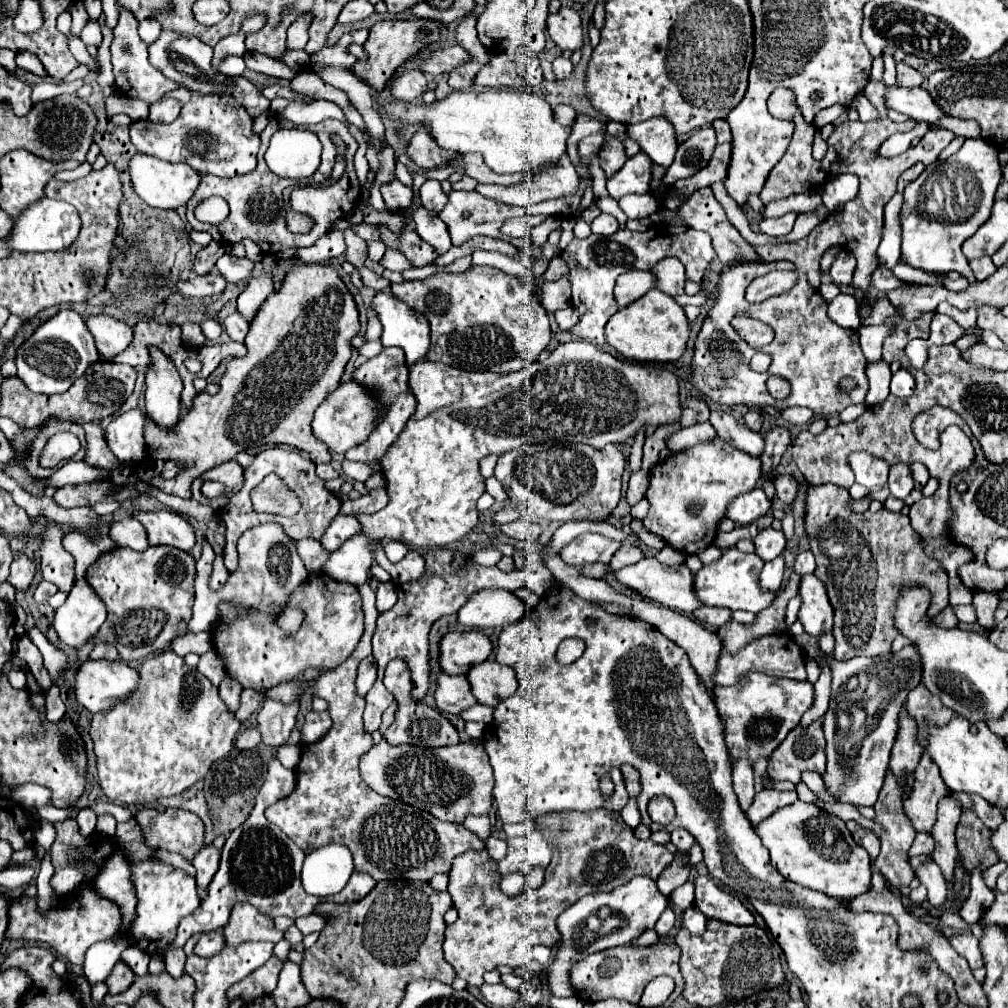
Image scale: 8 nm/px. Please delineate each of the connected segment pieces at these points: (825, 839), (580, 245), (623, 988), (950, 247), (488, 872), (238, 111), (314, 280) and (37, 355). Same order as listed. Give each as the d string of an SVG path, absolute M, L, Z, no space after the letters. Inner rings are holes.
M796 800L790 806L782 806L756 826L756 834L772 852L772 864L786 880L832 898L854 898L870 888L870 856L854 842L838 816L824 812L816 804Z
M652 226L646 232L632 232L628 228L620 228L612 236L600 236L590 234L588 238L574 238L568 244L568 254L578 260L586 268L584 276L578 276L574 272L570 276L572 280L572 306L578 310L580 320L570 330L570 334L576 340L586 340L596 346L604 346L604 326L610 320L614 312L618 312L618 302L614 296L614 286L620 274L626 274L630 270L652 270L654 264L658 264L666 256L678 258L686 266L686 278L694 282L702 282L704 272L708 264L716 258L716 252L712 248L710 234L696 232L690 228L682 228L680 232L670 232L662 226Z
M662 944L662 946L650 946L650 948L630 948L630 946L608 948L576 962L574 968L570 970L570 982L576 990L576 996L584 1002L622 998L632 1004L638 1004L646 984L652 978L660 976L660 972L666 972L666 976L672 976L676 982L676 988L670 996L670 1004L672 1004L682 994L682 988L684 988L684 980L678 970L678 958L680 958L680 948L676 944Z
M970 138L964 142L964 146L950 158L952 164L968 170L968 174L972 174L972 180L966 180L966 200L964 206L952 206L952 214L950 208L948 212L944 210L930 210L928 204L922 204L922 186L926 182L926 178L936 170L936 164L928 166L918 180L910 182L904 190L904 204L900 210L900 226L902 226L902 262L918 268L918 270L926 270L926 272L950 272L956 270L962 276L966 276L970 285L974 285L977 280L968 266L966 256L962 254L960 246L962 242L972 236L990 216L992 204L994 204L994 192L1002 180L1002 170L1000 170L1000 162L998 162L998 150L994 146L990 146L986 140L982 138Z
M606 808L592 812L552 812L538 820L538 828L550 830L548 838L556 844L560 860L546 868L546 878L540 888L525 889L517 898L502 893L498 862L492 860L486 850L464 852L452 862L448 892L458 910L458 920L446 928L444 958L454 966L456 974L472 986L482 986L484 972L498 966L524 966L528 952L536 946L556 948L562 938L556 928L556 918L578 898L610 892L628 884L634 876L656 880L672 862L666 846L634 838L620 814L608 812Z
M228 94L194 96L182 106L180 116L172 124L160 124L150 120L138 120L130 124L130 140L138 152L158 156L166 162L186 162L202 174L238 176L256 168L256 154L260 136L252 132L252 118L246 108L230 102ZM200 138L208 138L210 150L200 154Z
M294 260L294 264L290 266L290 270L282 280L280 290L272 292L266 298L256 318L250 322L250 332L246 334L244 340L248 352L244 358L232 358L228 362L228 368L220 380L218 394L214 396L198 394L194 398L192 410L186 416L182 416L182 420L172 432L162 430L160 426L152 424L152 420L148 420L146 442L150 454L162 460L170 458L180 466L176 478L164 480L160 476L155 476L147 481L148 484L158 486L167 494L190 498L190 484L194 478L202 476L202 472L222 462L236 458L238 452L258 448L260 444L288 444L308 452L310 460L316 464L330 462L328 448L316 436L312 436L310 420L314 410L322 404L322 400L326 400L326 396L334 388L338 388L344 366L350 360L352 350L350 340L358 334L358 330L360 330L360 312L340 274L326 264L302 264Z
M60 310L56 316L46 320L20 348L16 354L18 378L36 394L62 394L86 368L98 362L98 352L84 318L74 310Z

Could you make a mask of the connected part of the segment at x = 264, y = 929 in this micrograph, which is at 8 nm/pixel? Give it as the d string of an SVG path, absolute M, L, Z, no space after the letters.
M236 904L230 916L230 924L222 930L226 936L226 944L238 946L244 942L280 942L284 938L282 932L274 928L270 916L260 914L250 904Z

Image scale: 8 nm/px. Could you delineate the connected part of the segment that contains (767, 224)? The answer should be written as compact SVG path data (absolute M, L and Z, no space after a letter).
M789 212L780 218L766 218L760 222L760 232L770 236L784 236L793 229L798 214Z

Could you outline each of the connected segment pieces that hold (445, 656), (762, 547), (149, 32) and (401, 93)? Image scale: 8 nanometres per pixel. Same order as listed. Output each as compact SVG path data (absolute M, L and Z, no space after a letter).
M450 632L440 640L440 666L450 676L466 674L466 670L488 660L490 656L494 656L494 646L482 632Z
M766 528L766 530L760 530L758 536L754 538L754 544L756 544L756 554L762 558L762 560L774 560L776 556L782 554L782 550L786 548L786 540L784 540L784 534L782 532L776 532L774 528Z
M146 18L146 20L140 22L138 34L140 34L140 38L142 38L146 44L152 44L152 42L160 36L160 30L162 30L162 24L158 24L158 20Z
M420 70L402 72L392 82L392 94L398 100L404 100L404 102L414 102L424 92L426 92L426 78L424 78L424 74Z

